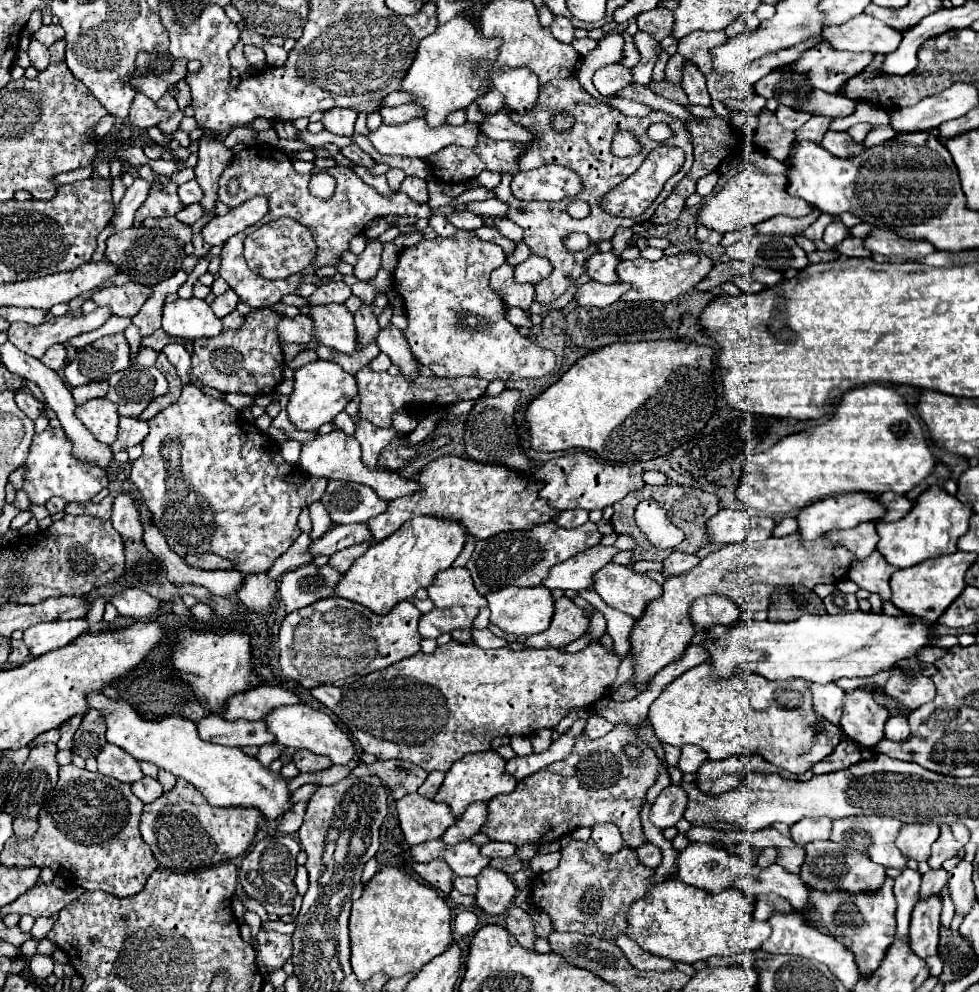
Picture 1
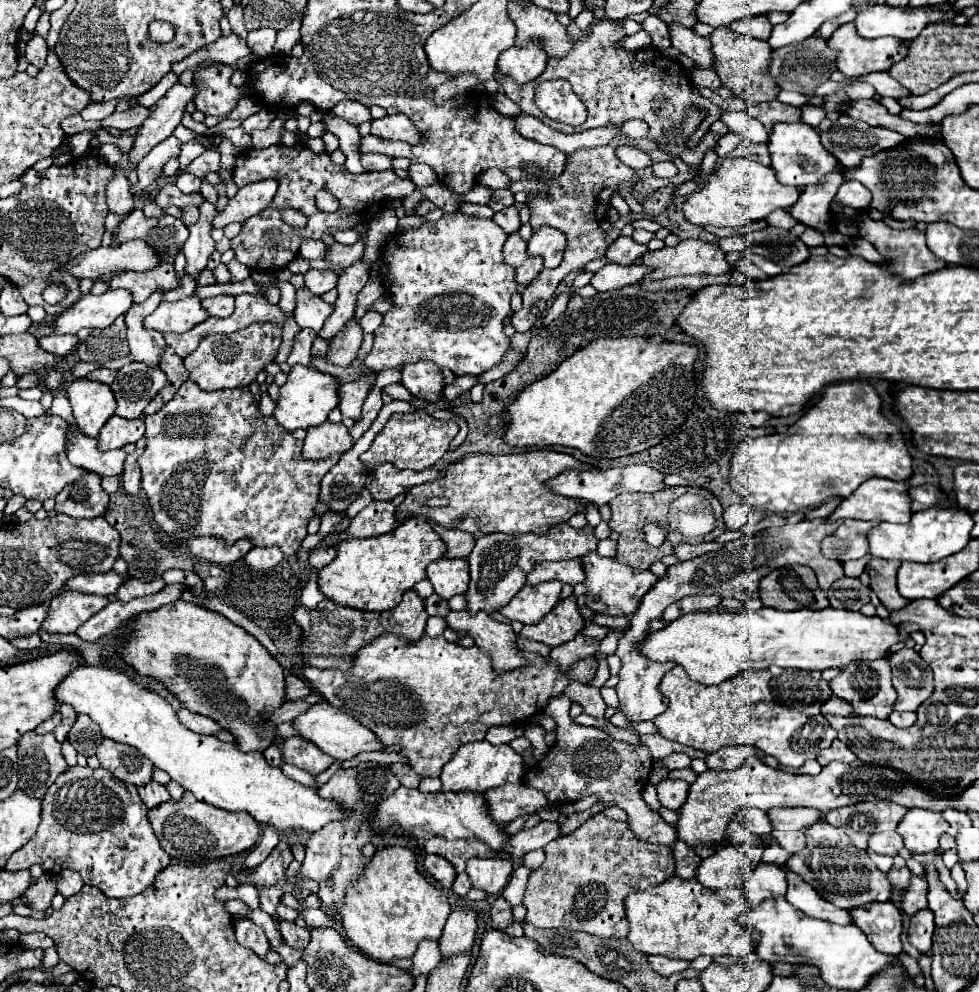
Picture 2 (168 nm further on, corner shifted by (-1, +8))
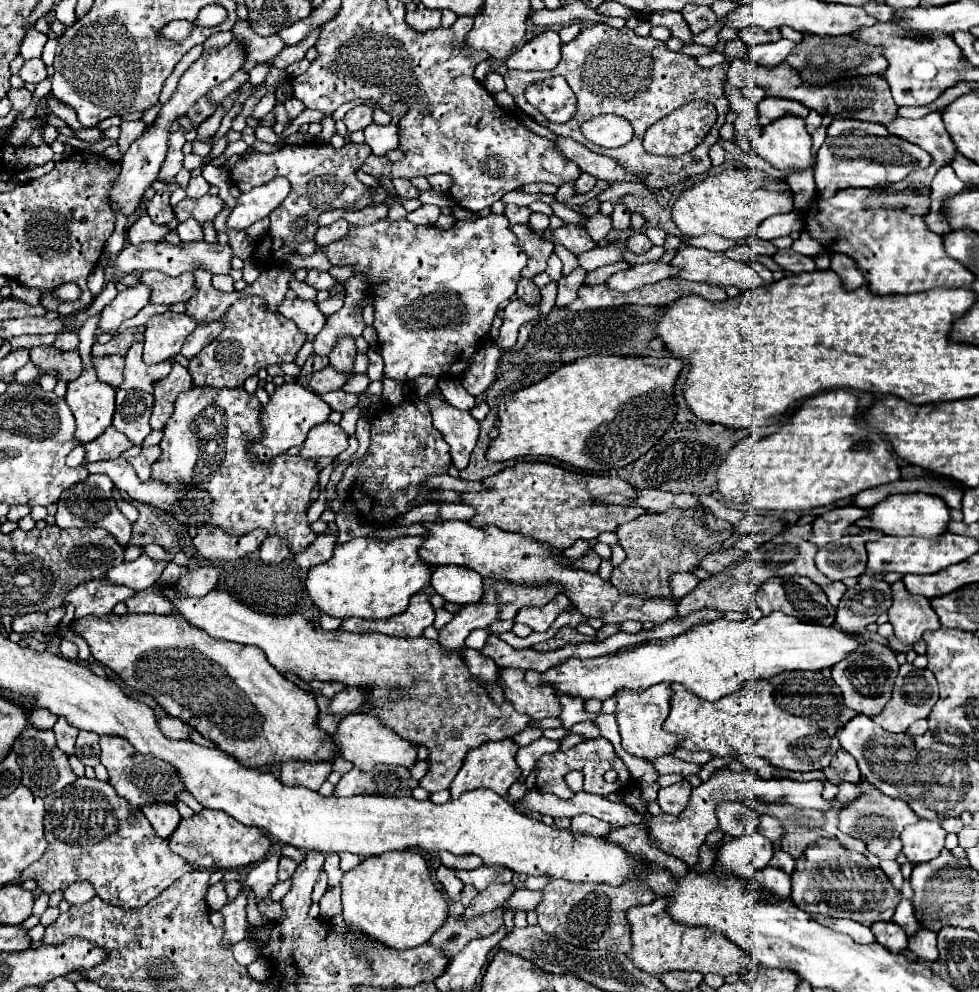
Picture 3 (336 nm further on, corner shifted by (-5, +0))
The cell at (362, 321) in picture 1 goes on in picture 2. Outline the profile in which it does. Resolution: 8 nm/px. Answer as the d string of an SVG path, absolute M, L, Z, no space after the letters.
M351 319L343 331L337 333L333 341L329 341L329 351L327 351L327 363L333 363L337 367L349 367L355 361L355 355L361 347L363 341L363 331L361 325Z

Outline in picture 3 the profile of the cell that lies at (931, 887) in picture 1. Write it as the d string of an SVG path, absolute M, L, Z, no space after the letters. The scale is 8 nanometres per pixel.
M903 899L903 901L897 905L897 911L895 911L893 921L895 921L897 925L901 925L909 937L911 937L911 935L921 927L921 923L919 923L917 917L915 917L913 903L907 901L907 899Z

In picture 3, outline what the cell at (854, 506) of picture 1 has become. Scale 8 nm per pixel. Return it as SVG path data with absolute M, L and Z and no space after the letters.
M899 493L899 495L887 495L881 503L869 507L869 515L859 521L861 527L867 529L879 529L885 535L897 535L897 537L937 537L947 531L949 523L949 511L947 505L933 495L925 493Z

